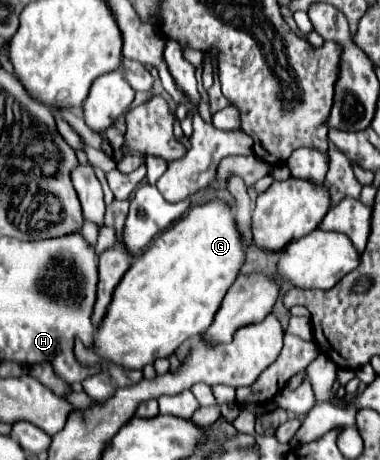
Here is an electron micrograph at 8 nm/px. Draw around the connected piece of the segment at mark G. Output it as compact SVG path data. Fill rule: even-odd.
M214 199L192 207L188 215L162 231L154 245L134 259L114 291L108 313L94 337L94 347L86 349L76 341L76 357L88 365L112 361L128 369L142 369L160 357L168 357L186 339L202 335L212 325L244 259L246 245L236 227L232 205Z

